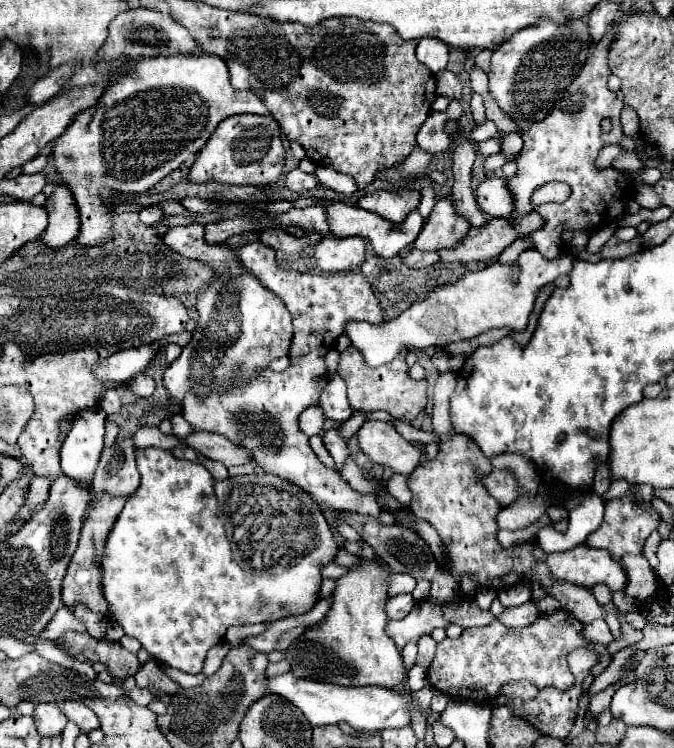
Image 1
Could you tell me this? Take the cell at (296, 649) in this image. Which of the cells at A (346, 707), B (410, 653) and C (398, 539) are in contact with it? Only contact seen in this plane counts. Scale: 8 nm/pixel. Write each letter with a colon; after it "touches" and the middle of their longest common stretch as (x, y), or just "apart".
A: touches (341, 684)
B: touches (402, 659)
C: touches (385, 565)

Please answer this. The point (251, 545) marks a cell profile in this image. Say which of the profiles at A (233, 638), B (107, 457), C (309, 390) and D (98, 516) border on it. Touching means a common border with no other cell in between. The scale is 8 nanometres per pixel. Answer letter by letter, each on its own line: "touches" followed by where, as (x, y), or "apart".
A: touches (243, 624)
B: touches (138, 472)
C: touches (308, 494)
D: touches (103, 555)

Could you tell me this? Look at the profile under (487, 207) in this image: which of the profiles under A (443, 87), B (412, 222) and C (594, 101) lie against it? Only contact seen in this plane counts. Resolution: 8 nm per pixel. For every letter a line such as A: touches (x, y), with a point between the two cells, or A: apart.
A: apart
B: apart
C: touches (511, 195)

